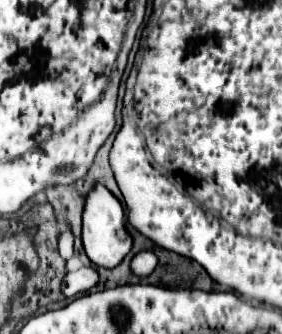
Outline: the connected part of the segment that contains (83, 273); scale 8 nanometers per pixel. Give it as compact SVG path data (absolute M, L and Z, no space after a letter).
M83 266L83 268L79 268L79 270L75 270L75 272L69 272L69 274L65 276L65 280L63 280L63 294L65 294L67 298L77 296L77 294L81 294L81 292L91 290L97 282L99 282L97 270Z

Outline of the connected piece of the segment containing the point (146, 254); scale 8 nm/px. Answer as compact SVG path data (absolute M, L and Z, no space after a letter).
M143 250L131 258L131 272L139 278L149 276L155 270L155 266L157 266L157 256L149 250Z

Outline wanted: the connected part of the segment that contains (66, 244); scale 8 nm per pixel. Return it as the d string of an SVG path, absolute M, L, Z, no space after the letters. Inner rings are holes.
M65 224L65 230L59 236L59 254L65 260L69 260L73 256L73 232L71 232L69 224Z

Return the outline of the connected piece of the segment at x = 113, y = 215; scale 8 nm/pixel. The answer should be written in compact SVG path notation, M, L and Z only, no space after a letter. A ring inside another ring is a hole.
M95 184L87 192L85 206L83 206L83 246L87 256L97 266L115 268L131 250L131 236L127 234L123 220L125 220L125 214L123 214L121 202L103 184Z

